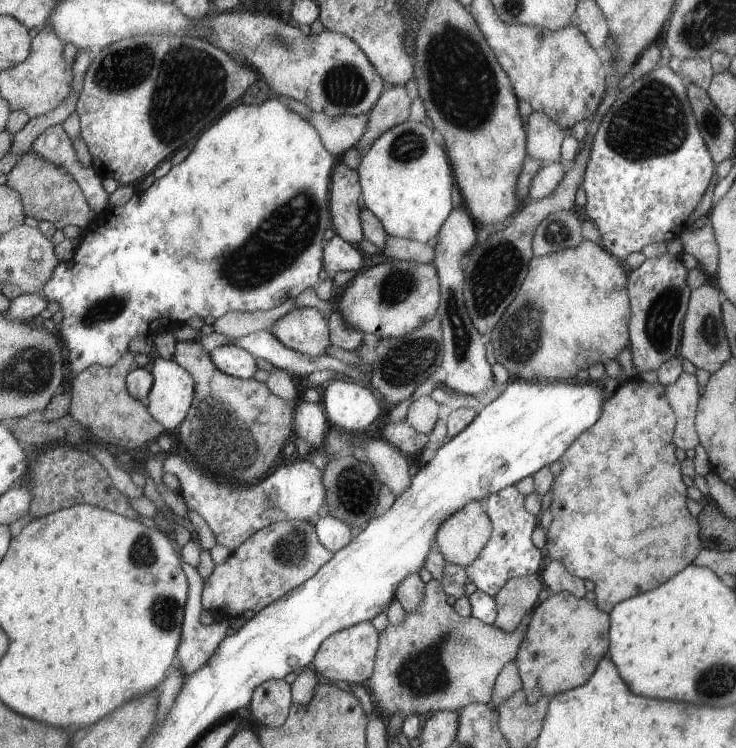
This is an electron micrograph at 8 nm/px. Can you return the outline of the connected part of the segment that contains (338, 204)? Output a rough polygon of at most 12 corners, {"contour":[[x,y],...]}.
{"contour":[[344,163],[331,176],[332,222],[350,244],[362,242],[360,182]]}

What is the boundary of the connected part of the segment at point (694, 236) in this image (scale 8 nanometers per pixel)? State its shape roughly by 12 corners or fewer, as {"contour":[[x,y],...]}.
{"contour":[[711,223],[680,234],[684,253],[713,281],[719,246]]}

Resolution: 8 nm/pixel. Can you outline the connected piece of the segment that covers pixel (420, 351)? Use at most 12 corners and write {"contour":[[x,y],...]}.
{"contour":[[439,316],[380,339],[370,386],[408,399],[440,368]]}

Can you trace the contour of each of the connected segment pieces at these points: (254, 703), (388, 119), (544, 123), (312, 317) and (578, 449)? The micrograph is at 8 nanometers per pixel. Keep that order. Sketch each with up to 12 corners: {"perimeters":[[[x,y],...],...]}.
{"perimeters":[[[259,684],[249,703],[254,720],[281,727],[289,717],[291,684]],[[406,85],[387,87],[368,112],[354,147],[370,146],[406,121],[412,101]],[[546,113],[527,119],[528,156],[562,161],[569,133]],[[316,307],[281,316],[268,331],[284,346],[317,357],[330,350]],[[666,386],[564,452],[547,560],[609,614],[698,558]]]}

